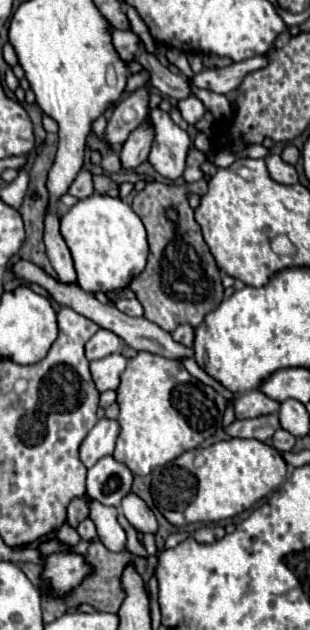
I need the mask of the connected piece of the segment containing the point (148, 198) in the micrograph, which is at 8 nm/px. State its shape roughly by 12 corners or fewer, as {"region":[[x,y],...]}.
{"region":[[189,185],[133,199],[149,239],[129,287],[173,333],[225,299]]}

